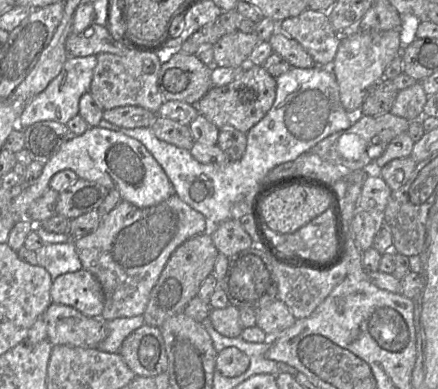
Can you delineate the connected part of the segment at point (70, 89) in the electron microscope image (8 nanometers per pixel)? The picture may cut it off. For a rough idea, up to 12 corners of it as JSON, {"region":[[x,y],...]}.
{"region":[[94,55],[69,56],[61,72],[27,103],[24,129],[51,120],[66,124],[89,92]]}

